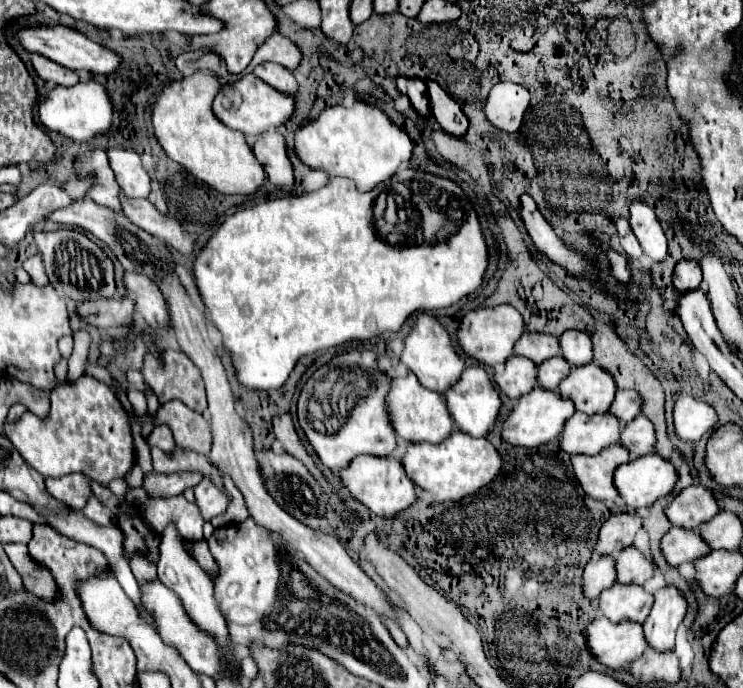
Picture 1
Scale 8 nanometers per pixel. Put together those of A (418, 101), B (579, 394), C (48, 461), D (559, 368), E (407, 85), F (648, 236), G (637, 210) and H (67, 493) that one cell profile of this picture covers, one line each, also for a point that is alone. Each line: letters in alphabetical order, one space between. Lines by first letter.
A E
B
C
D
F G
H

